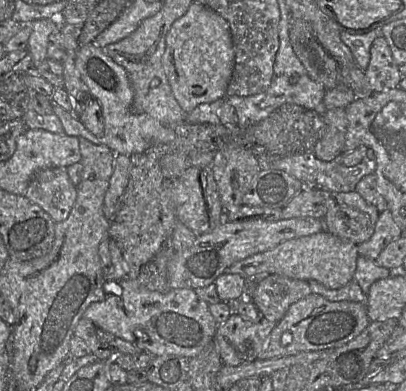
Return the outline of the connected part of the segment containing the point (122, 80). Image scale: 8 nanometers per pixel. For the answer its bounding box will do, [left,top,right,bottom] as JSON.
[53,43,175,156]

